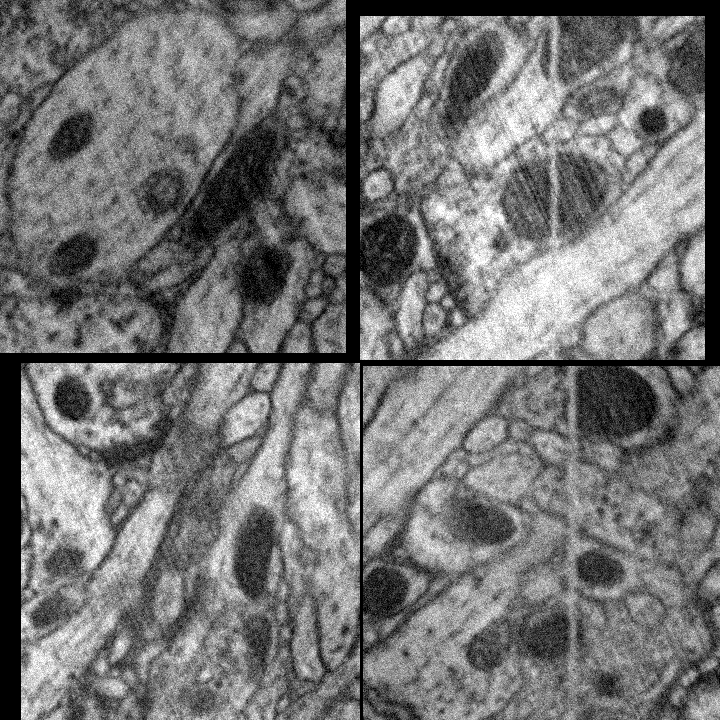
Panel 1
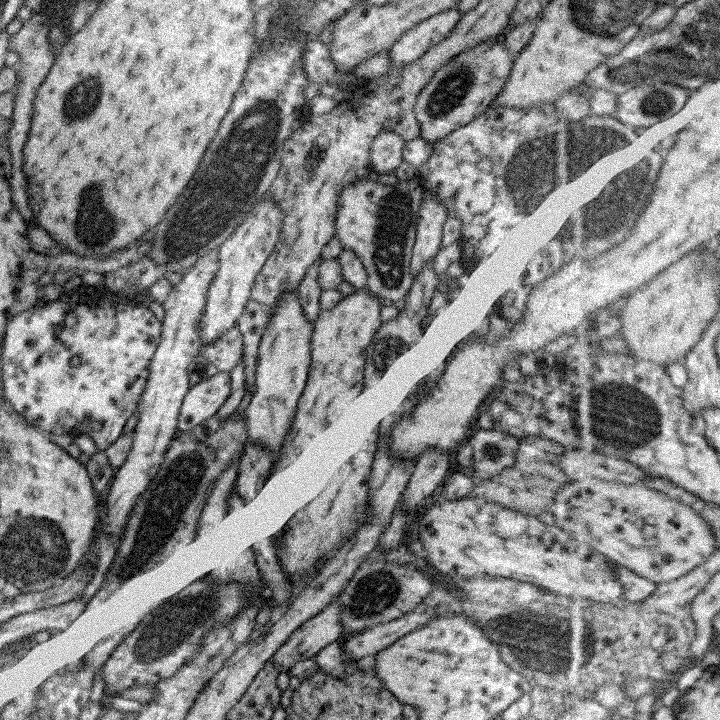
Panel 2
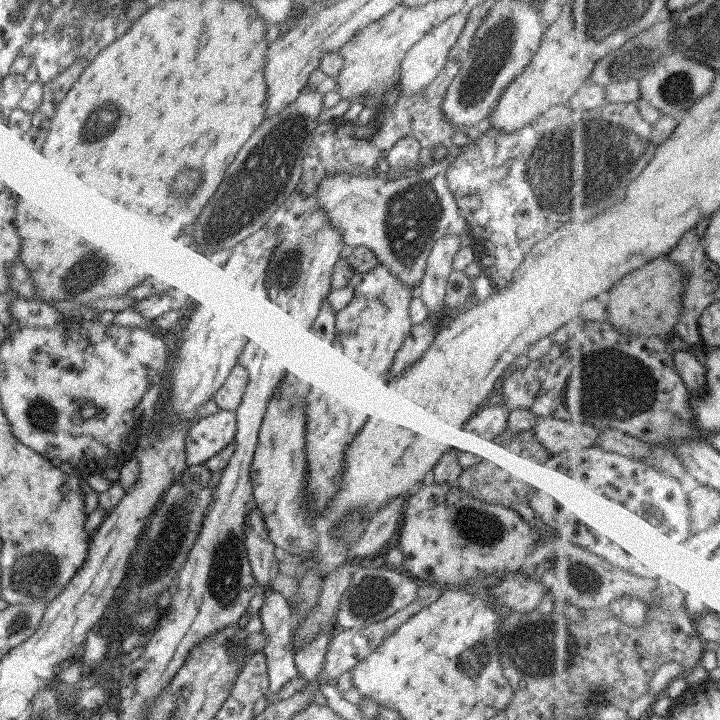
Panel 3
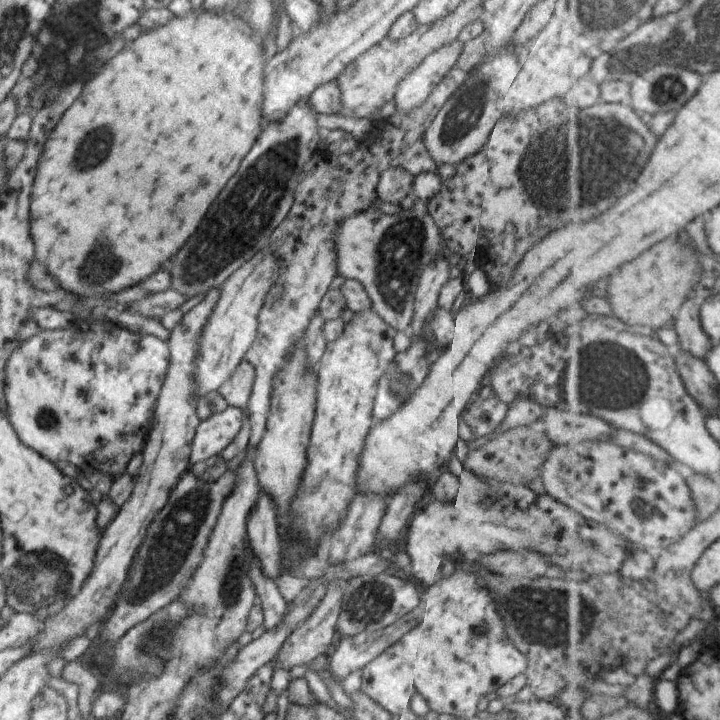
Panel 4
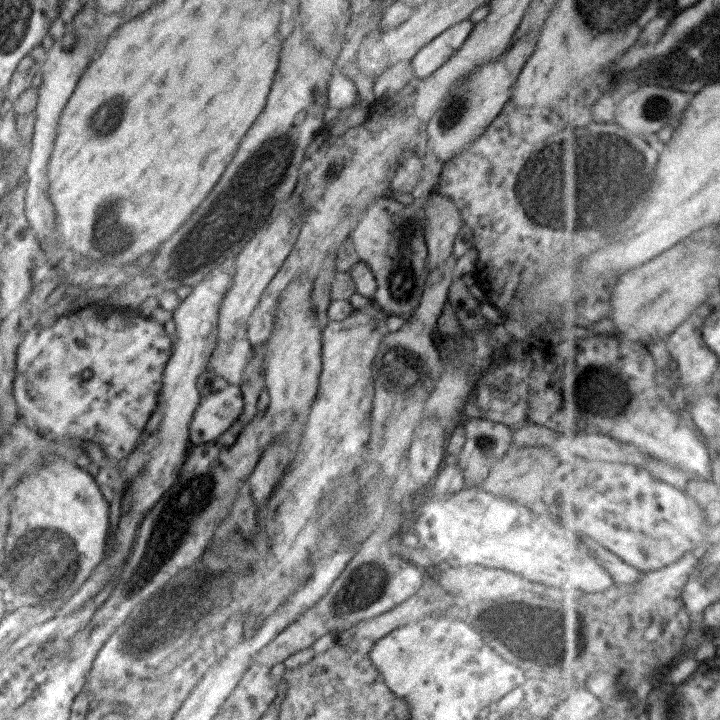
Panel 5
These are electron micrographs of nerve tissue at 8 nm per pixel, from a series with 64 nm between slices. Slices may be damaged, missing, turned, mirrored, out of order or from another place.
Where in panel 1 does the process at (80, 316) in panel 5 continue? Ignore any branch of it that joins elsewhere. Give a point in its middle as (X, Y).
(34, 343)

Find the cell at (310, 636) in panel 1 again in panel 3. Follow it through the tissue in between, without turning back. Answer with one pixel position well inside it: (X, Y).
(278, 620)

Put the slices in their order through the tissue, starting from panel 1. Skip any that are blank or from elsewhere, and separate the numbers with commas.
1, 3, 4, 2, 5

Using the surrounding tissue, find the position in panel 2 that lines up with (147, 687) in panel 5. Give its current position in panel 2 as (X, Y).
(154, 696)

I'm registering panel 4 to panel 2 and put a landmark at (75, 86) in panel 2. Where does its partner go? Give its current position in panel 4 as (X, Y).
(92, 129)

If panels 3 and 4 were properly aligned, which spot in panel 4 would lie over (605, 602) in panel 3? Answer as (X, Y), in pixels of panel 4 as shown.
(618, 569)

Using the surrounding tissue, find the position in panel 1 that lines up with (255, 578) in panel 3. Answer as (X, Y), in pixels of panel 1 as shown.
(283, 567)

